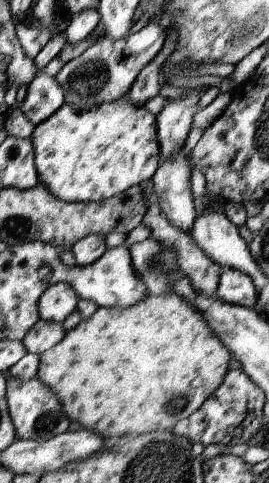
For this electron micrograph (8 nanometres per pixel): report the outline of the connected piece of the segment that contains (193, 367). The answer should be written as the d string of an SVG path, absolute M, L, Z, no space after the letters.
M168 292L148 296L124 309L99 307L92 317L82 319L74 329L67 331L58 345L40 353L35 377L56 393L64 413L72 421L78 421L87 430L96 429L106 439L121 438L126 433L134 436L153 429L172 429L180 420L198 411L223 385L232 357L227 346L204 321L202 313L186 299Z

